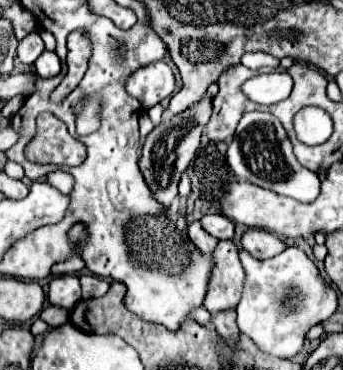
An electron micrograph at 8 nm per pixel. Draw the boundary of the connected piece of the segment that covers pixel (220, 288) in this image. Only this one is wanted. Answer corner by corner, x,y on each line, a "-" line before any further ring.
219,241
213,251
213,269
209,275
207,297
203,301
209,313
235,309
241,299
241,285
245,279
239,249
233,241

